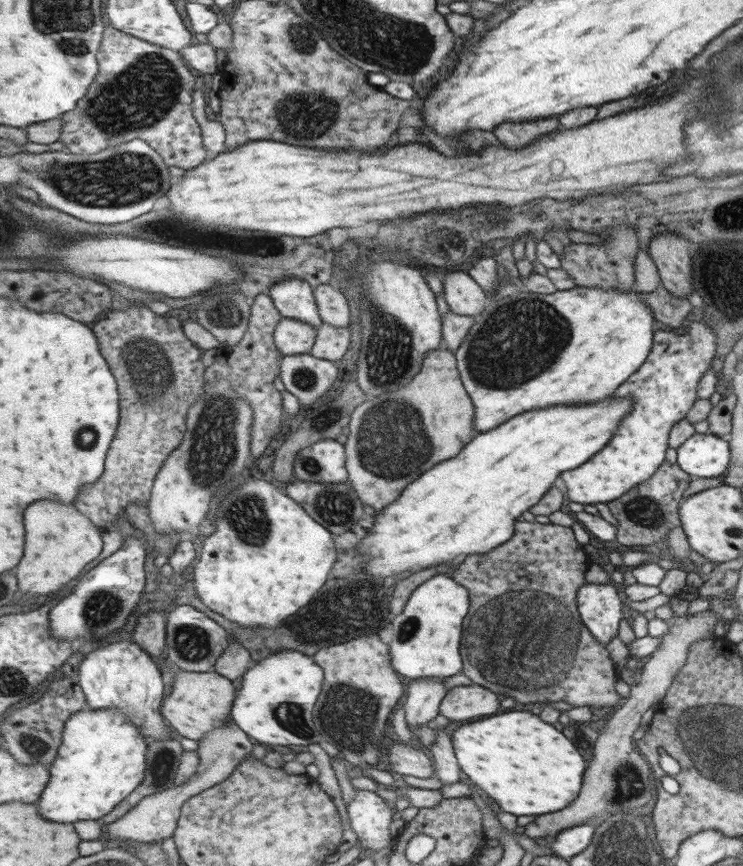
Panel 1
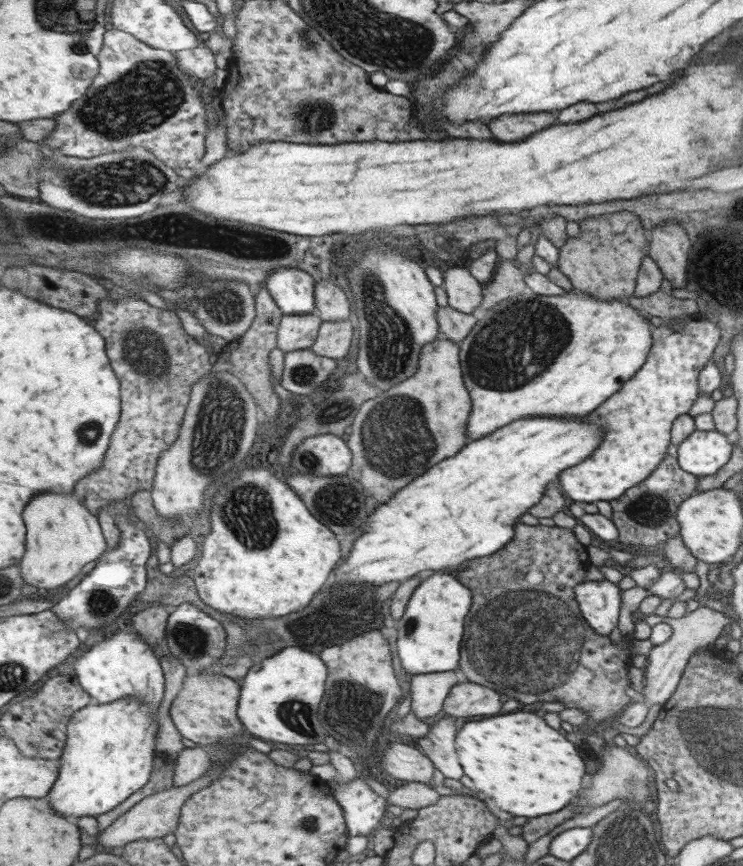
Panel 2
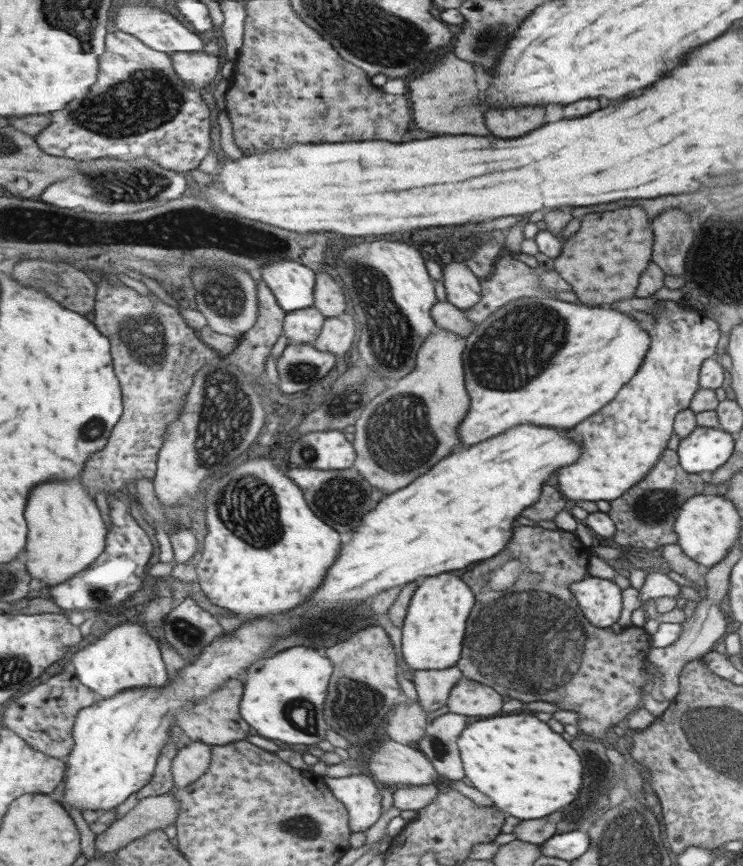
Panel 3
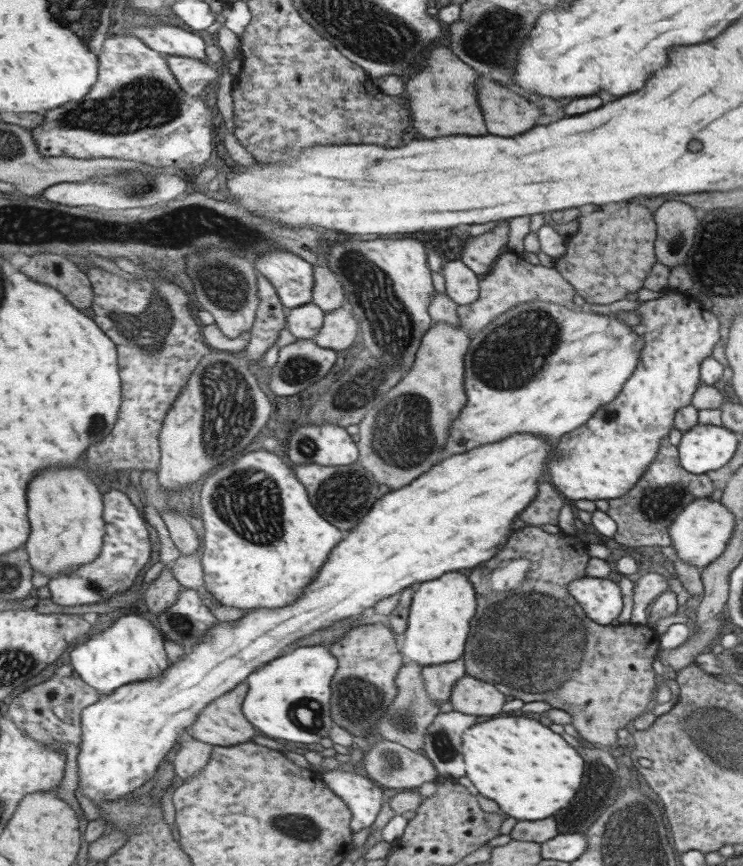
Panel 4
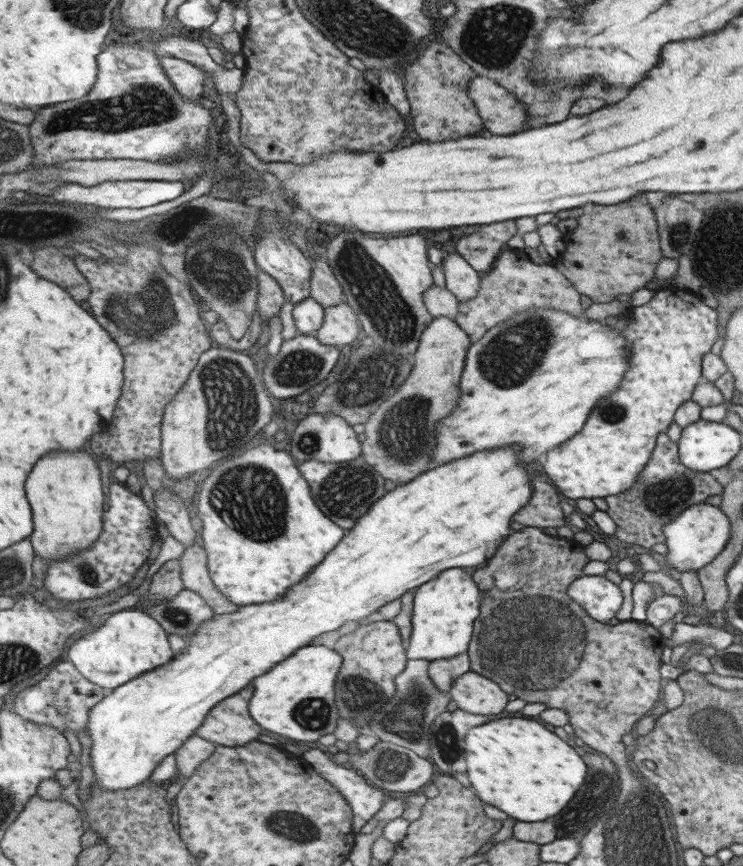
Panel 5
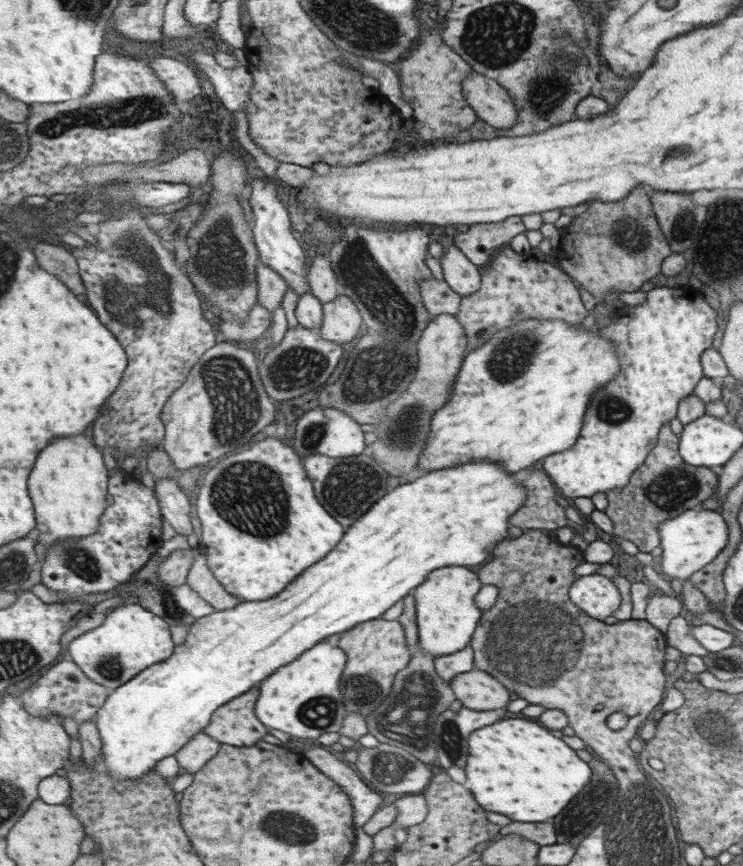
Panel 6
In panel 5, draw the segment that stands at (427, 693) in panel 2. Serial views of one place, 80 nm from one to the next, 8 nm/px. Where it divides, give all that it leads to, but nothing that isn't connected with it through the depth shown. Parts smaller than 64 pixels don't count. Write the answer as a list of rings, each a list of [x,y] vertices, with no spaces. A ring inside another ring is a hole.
[[[466,653],[459,654],[455,658],[429,661],[427,664],[427,676],[433,682],[435,690],[441,692],[448,692],[453,680],[467,672],[470,670]]]

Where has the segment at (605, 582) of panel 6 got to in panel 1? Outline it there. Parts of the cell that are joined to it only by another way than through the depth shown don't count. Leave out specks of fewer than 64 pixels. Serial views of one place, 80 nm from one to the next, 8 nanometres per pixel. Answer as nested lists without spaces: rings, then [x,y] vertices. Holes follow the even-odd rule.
[[[589,583],[578,589],[578,609],[593,638],[604,645],[618,634],[621,602],[613,586]]]

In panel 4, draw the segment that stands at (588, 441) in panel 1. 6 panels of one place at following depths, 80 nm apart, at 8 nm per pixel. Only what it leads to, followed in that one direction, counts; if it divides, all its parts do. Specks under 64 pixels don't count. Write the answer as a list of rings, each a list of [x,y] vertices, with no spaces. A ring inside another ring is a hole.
[[[519,432],[517,434],[511,434],[508,438],[493,442],[491,444],[479,446],[465,454],[455,454],[455,456],[449,456],[445,458],[443,462],[439,462],[439,466],[435,466],[435,470],[429,470],[429,474],[423,474],[423,478],[419,478],[419,482],[411,482],[411,486],[403,486],[399,490],[391,490],[387,494],[383,495],[383,498],[379,498],[371,510],[367,512],[367,516],[363,515],[361,520],[357,524],[350,528],[347,533],[347,538],[343,539],[343,542],[339,544],[339,550],[335,550],[335,554],[331,556],[331,562],[326,562],[325,566],[321,568],[321,572],[318,574],[317,580],[313,581],[313,584],[307,585],[305,590],[305,596],[299,598],[299,602],[293,602],[293,606],[289,605],[289,608],[278,608],[277,610],[271,609],[253,609],[246,611],[246,613],[236,621],[219,621],[214,624],[214,627],[210,630],[207,638],[203,638],[199,642],[199,646],[193,648],[193,652],[189,655],[184,655],[181,660],[175,664],[169,666],[169,669],[163,672],[161,678],[155,678],[147,682],[133,682],[131,685],[123,686],[121,689],[110,695],[104,695],[102,700],[99,700],[93,706],[88,707],[83,711],[81,715],[82,724],[82,744],[79,746],[79,754],[77,756],[78,764],[78,778],[77,786],[81,789],[81,794],[84,794],[95,804],[100,802],[116,801],[122,799],[127,795],[132,794],[137,788],[141,788],[143,784],[147,784],[153,776],[156,776],[160,764],[164,761],[165,756],[175,748],[175,738],[180,740],[179,734],[181,732],[187,732],[190,726],[195,725],[195,721],[202,714],[207,706],[211,705],[211,702],[215,701],[215,698],[219,698],[224,694],[230,693],[235,687],[239,687],[239,684],[247,682],[249,676],[259,670],[259,668],[269,664],[271,660],[279,658],[283,654],[283,650],[291,648],[297,640],[305,638],[305,636],[311,636],[315,634],[317,630],[321,628],[331,628],[335,622],[345,620],[353,617],[357,617],[361,614],[361,610],[369,608],[369,606],[375,606],[379,600],[391,596],[391,594],[397,594],[397,592],[406,589],[413,584],[419,584],[421,582],[427,582],[434,578],[441,577],[443,573],[450,571],[457,571],[459,568],[473,568],[474,566],[481,565],[482,562],[489,561],[499,549],[509,540],[511,534],[511,522],[517,514],[521,513],[531,501],[534,500],[537,494],[537,478],[543,474],[543,464],[547,466],[550,462],[551,455],[557,455],[557,442],[547,441],[547,439],[541,439],[541,436],[534,436],[534,434],[527,434],[526,432]]]

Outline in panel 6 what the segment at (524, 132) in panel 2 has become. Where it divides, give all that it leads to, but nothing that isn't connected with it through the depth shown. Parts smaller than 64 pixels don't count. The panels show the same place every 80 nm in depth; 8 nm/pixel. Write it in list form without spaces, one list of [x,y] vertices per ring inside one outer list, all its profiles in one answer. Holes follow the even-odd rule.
[[[472,70],[460,85],[466,103],[483,123],[498,129],[516,124],[517,107],[509,92],[496,80]]]

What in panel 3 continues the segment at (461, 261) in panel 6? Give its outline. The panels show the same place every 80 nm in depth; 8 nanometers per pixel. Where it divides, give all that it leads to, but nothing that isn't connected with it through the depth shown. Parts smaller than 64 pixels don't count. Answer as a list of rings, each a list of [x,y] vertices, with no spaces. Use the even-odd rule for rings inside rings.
[[[460,262],[442,265],[442,283],[446,302],[465,310],[479,302],[479,284],[475,274]]]

